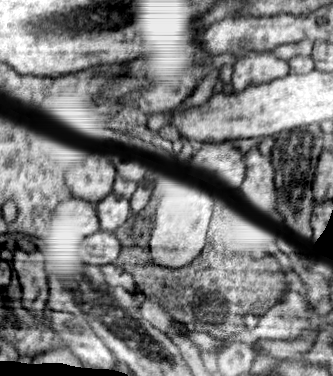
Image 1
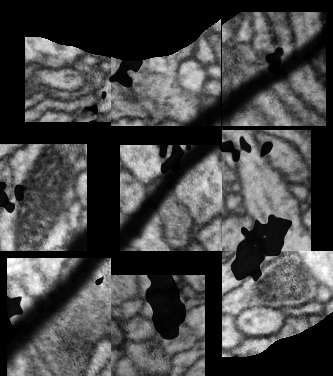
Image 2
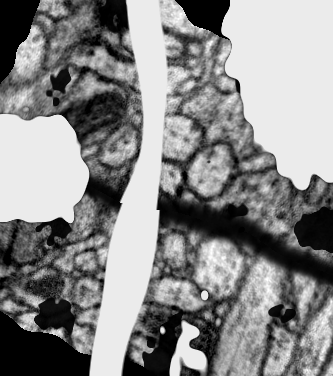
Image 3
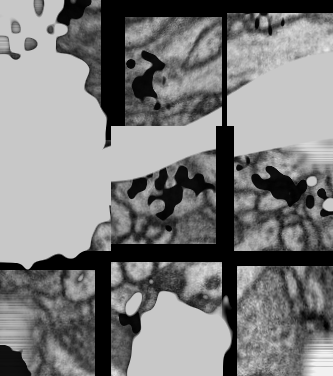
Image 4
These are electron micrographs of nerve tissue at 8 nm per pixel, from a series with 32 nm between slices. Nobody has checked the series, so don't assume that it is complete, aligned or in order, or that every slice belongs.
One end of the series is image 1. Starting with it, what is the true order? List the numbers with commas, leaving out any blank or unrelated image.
1, 3, 2, 4

